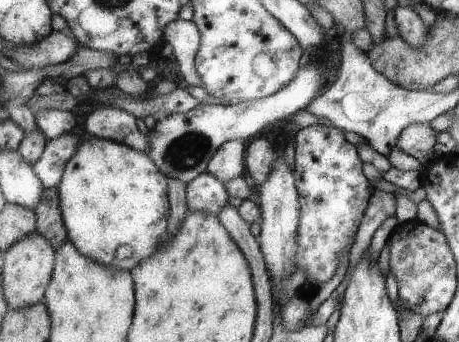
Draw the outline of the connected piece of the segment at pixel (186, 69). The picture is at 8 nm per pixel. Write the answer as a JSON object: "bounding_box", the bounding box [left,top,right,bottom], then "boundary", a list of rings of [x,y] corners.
{"bounding_box":[165,20,201,85],"boundary":[[[175,20],[165,26],[165,40],[171,44],[173,55],[179,62],[181,74],[187,84],[201,85],[201,78],[195,70],[195,56],[200,47],[199,26],[193,21]]]}

